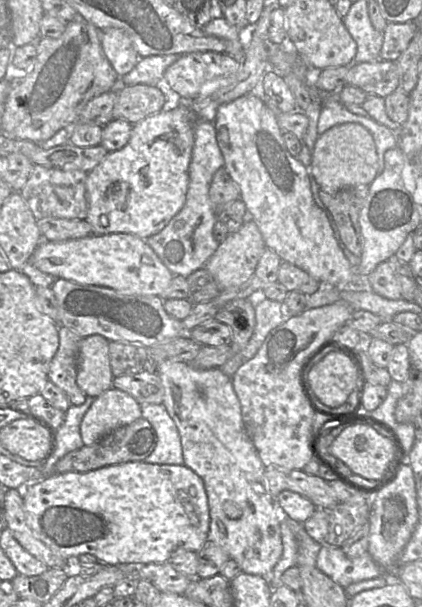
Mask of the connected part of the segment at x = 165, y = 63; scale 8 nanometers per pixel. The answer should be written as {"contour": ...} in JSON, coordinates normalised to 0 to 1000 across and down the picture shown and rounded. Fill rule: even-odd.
{"contour":[[[365,91],[329,94],[310,119],[284,129],[291,140],[348,138],[372,142],[386,132],[393,114],[410,105],[427,91]]]}

